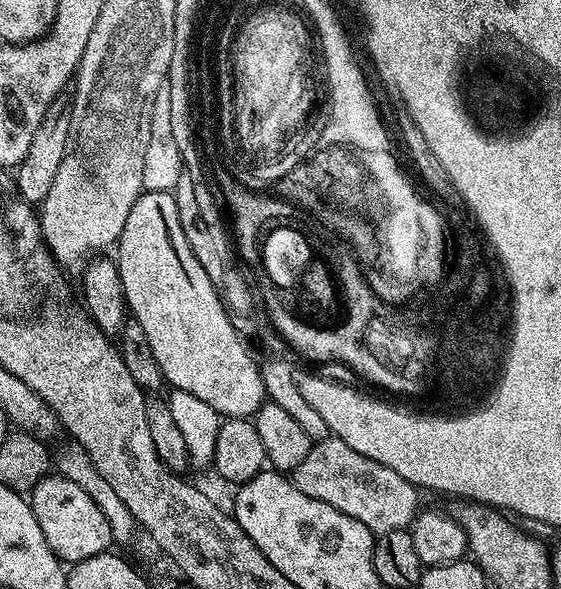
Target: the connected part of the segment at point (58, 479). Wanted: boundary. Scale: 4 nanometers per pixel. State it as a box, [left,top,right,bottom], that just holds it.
[29,473,113,565]

